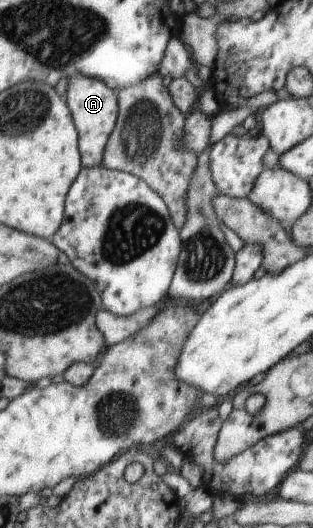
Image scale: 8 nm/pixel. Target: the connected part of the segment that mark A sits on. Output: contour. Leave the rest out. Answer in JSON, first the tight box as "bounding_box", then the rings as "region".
{"bounding_box":[66,75,118,168],"region":[[[75,75],[75,77],[69,78],[66,102],[78,131],[78,147],[83,168],[102,165],[105,145],[107,145],[118,116],[116,93],[116,91],[109,89],[105,82],[97,78],[85,77],[85,75]]]}

